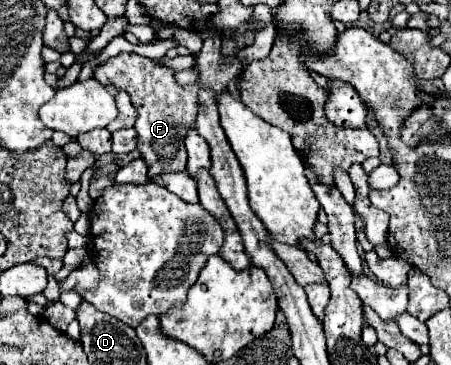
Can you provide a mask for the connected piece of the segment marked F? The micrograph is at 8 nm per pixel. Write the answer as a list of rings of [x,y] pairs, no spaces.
[[[119,53],[105,63],[101,63],[101,71],[93,71],[93,79],[101,85],[113,85],[129,93],[133,107],[139,111],[135,129],[139,133],[137,149],[141,157],[149,165],[149,177],[169,173],[169,171],[185,171],[187,151],[183,147],[183,135],[187,127],[195,129],[195,115],[199,111],[199,87],[195,83],[179,85],[175,81],[175,73],[163,65],[163,61],[147,59],[137,53]]]

